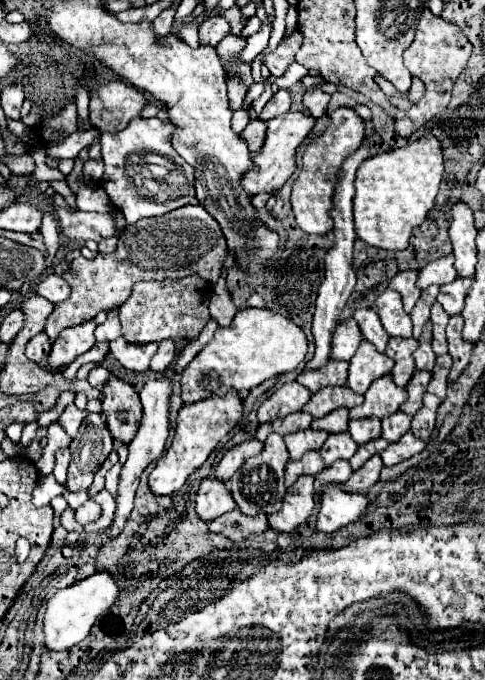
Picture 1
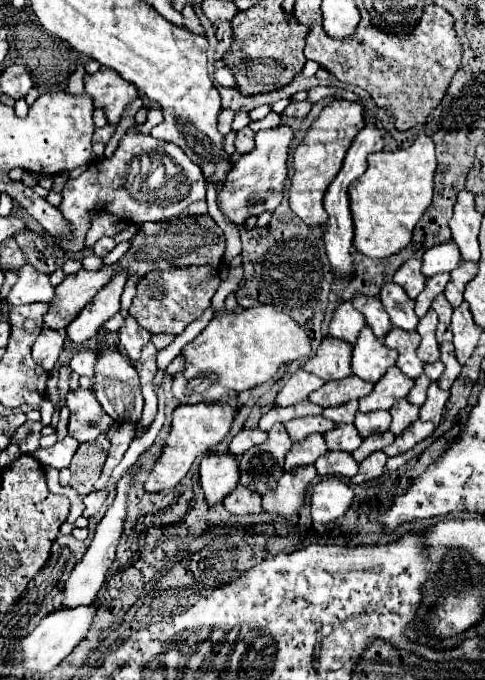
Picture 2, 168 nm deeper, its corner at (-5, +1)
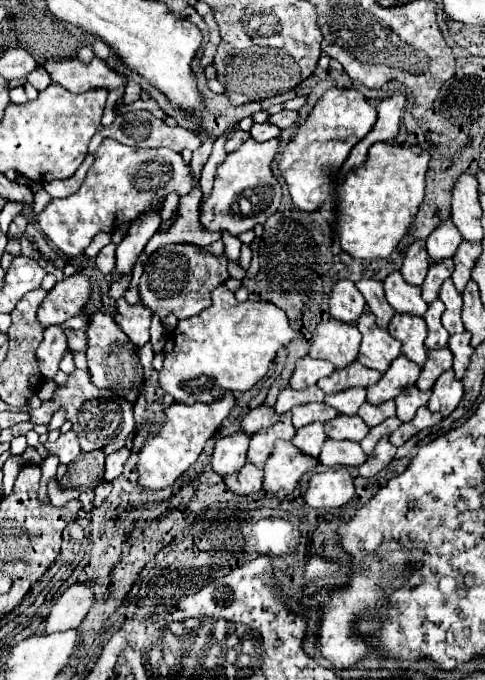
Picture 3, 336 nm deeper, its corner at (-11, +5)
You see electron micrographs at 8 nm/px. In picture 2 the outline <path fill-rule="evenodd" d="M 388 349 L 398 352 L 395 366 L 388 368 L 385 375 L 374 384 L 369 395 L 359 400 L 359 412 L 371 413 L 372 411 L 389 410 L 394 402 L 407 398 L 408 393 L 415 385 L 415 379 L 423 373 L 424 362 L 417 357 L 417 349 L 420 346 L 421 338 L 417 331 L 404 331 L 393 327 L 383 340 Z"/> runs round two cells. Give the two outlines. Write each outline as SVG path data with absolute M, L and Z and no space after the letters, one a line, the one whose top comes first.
M393 327L383 340L388 349L398 352L395 367L406 377L417 379L423 373L424 362L417 357L417 349L421 338L417 331L404 331Z
M390 367L385 375L374 384L369 395L359 400L359 412L389 410L394 402L407 398L415 385L415 380L406 377L398 367Z

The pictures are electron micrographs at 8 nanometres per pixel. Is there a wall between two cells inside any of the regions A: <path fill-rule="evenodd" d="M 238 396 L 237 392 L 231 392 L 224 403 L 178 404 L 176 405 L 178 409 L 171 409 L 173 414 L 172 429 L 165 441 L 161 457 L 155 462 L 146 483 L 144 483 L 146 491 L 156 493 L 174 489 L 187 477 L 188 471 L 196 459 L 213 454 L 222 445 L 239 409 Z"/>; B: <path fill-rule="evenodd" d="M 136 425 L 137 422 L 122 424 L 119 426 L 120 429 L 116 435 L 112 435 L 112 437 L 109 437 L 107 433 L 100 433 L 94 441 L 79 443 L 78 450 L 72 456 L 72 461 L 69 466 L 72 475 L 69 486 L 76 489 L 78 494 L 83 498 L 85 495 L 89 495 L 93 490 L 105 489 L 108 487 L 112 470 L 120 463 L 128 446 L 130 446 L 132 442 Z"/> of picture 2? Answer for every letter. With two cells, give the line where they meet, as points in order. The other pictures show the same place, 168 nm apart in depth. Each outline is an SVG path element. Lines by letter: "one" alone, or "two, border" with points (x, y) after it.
A: one
B: two, border (109, 437), (109, 451), (99, 477), (92, 487), (93, 489)

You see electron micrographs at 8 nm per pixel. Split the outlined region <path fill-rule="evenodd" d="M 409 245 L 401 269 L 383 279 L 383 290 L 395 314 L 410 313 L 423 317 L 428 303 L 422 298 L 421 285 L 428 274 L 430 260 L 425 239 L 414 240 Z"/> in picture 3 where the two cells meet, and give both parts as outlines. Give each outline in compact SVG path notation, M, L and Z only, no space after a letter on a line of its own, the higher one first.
M417 239L407 247L400 273L406 283L421 286L424 283L430 260L425 239Z
M400 270L389 273L383 279L383 290L395 314L410 313L412 316L423 317L426 313L428 303L422 298L421 286L406 283Z

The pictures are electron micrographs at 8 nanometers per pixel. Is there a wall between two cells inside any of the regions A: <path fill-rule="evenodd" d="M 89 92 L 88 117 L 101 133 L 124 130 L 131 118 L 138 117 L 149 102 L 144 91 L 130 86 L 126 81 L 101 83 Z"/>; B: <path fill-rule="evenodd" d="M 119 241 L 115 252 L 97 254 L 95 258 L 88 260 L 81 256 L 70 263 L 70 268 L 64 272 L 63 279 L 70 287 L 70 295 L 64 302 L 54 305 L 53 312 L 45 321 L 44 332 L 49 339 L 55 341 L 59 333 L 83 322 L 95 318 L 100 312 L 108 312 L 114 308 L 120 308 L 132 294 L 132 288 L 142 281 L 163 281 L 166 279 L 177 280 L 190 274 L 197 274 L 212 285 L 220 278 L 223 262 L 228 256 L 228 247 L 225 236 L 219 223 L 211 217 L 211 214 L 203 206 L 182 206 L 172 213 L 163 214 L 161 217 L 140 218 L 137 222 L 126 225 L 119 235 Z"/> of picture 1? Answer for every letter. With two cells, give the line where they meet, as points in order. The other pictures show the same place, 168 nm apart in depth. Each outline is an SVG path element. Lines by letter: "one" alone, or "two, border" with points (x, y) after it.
A: one
B: one

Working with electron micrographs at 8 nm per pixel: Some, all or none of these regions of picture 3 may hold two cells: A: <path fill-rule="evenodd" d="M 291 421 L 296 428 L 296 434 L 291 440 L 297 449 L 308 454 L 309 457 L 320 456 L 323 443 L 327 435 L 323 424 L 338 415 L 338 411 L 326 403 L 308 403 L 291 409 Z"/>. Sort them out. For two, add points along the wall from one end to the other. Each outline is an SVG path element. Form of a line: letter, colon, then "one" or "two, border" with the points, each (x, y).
A: two, border (323, 423), (315, 421), (300, 426), (296, 430)

